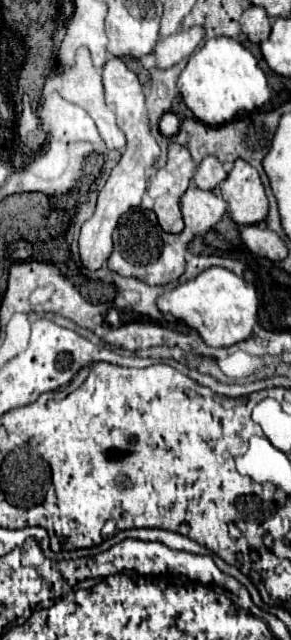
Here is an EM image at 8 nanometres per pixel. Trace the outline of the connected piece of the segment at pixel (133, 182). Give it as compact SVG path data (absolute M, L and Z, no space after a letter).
M109 59L103 67L103 85L105 85L105 101L115 111L117 125L127 137L127 151L121 155L119 163L111 171L105 187L99 191L97 209L95 209L93 217L87 219L81 227L81 235L79 235L81 263L89 271L101 269L107 263L109 253L113 251L111 237L117 227L117 221L127 209L137 207L141 203L141 197L147 189L147 171L153 167L153 163L159 157L159 145L149 131L149 117L147 117L147 109L145 109L143 85L139 83L137 75L121 59Z

